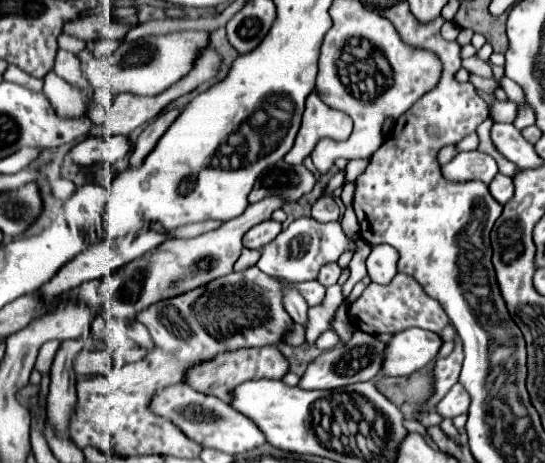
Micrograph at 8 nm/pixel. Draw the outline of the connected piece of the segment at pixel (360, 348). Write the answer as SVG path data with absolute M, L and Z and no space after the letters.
M357 330L349 342L345 344L337 344L335 348L321 352L303 372L301 380L299 380L299 388L303 390L331 390L331 388L341 388L347 384L355 384L355 382L365 382L371 380L375 374L379 374L381 370L381 356L383 356L383 348L385 344L375 340L371 334L365 334L361 330Z

